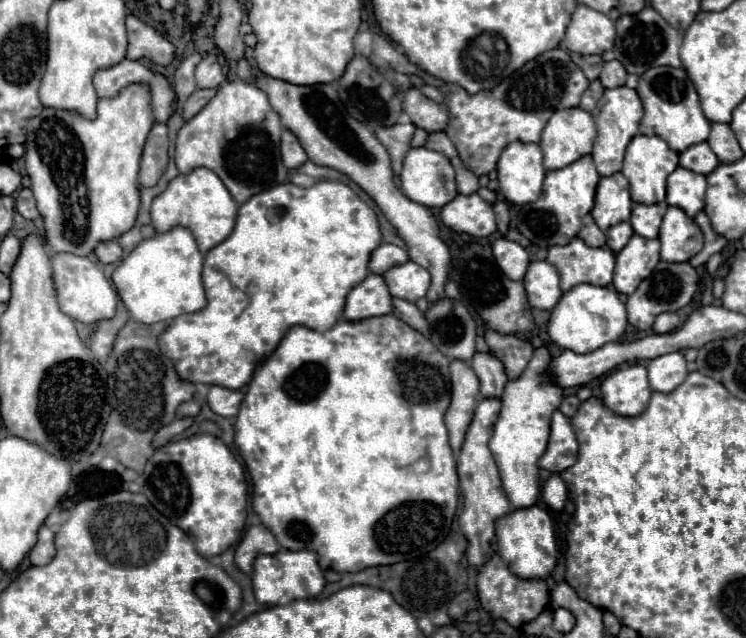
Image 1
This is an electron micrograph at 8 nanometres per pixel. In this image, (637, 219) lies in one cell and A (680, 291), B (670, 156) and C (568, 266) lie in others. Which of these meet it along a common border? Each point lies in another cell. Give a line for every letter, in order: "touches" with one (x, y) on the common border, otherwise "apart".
A: apart
B: touches (649, 204)
C: apart

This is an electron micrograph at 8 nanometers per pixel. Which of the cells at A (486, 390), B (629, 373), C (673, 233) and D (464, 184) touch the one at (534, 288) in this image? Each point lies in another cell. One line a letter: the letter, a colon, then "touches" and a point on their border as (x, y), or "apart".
A: apart
B: apart
C: apart
D: apart

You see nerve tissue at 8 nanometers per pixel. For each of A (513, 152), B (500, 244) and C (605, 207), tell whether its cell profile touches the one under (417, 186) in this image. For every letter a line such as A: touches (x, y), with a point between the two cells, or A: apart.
A: apart
B: apart
C: apart

